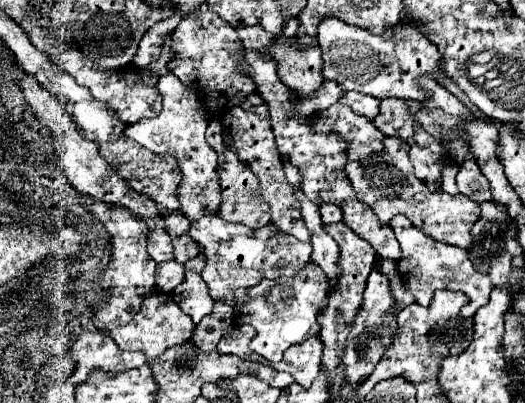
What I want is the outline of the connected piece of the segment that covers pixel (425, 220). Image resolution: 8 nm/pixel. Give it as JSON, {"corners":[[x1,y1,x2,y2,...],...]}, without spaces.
{"corners":[[386,138,386,152,382,152,382,156,366,156,364,162,346,162,344,172,348,174,358,198,374,210,382,224,390,222,390,218,396,214,404,214,416,228,424,230,426,236,458,248,470,248,470,230,480,216,478,202,472,202,462,194,450,196,442,190,440,184,438,192,430,192,430,188,426,188,426,182,414,176,408,150,410,148,406,148,404,140]]}

